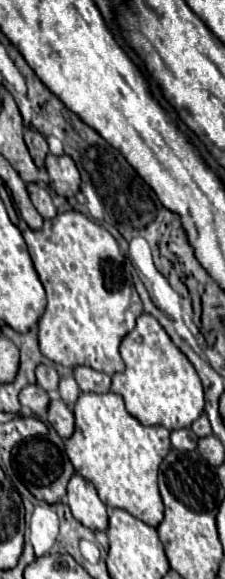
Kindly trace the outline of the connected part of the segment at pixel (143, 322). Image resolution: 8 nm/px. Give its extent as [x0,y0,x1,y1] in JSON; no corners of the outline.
[112,315,204,431]

